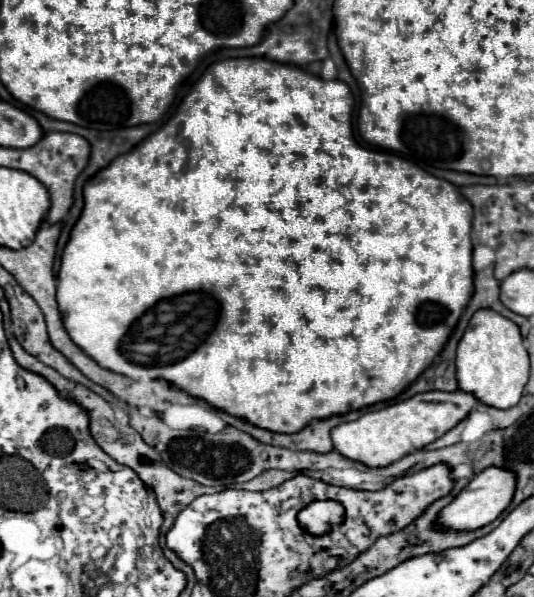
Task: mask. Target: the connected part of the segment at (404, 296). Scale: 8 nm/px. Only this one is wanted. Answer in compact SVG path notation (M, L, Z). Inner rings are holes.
M264 57L224 59L220 63L214 63L202 75L202 79L192 87L192 91L184 97L184 101L180 103L174 117L160 131L146 137L130 153L118 155L106 169L102 169L98 175L94 175L86 183L86 187L84 187L84 211L82 211L78 223L74 225L70 241L68 241L64 253L62 253L62 265L60 265L60 273L58 273L58 293L56 293L56 301L58 301L60 313L62 313L62 319L64 319L64 327L66 327L68 335L74 339L74 343L78 343L78 347L82 347L94 361L102 363L102 367L106 367L110 371L130 375L132 379L166 379L166 381L174 383L178 389L186 391L188 395L204 399L206 403L210 403L212 407L216 407L220 411L226 411L234 417L250 421L256 427L276 431L276 433L298 433L312 419L326 419L326 417L332 417L332 415L344 415L352 409L362 409L362 407L368 407L368 405L374 405L374 403L380 403L380 401L390 401L390 399L398 397L432 363L432 359L442 351L442 347L446 345L452 329L456 327L466 303L470 301L470 297L474 293L472 239L470 239L472 207L460 195L460 191L452 183L448 183L446 179L438 179L438 177L426 173L416 163L410 163L408 159L402 159L400 155L396 155L392 151L384 153L384 151L368 151L368 149L360 147L356 143L354 135L352 135L352 125L350 125L352 107L354 107L354 97L350 93L350 87L344 81L338 81L338 79L324 81L322 77L310 75L310 73L302 71L300 67L276 63L276 61L270 61L270 59L264 59ZM194 291L202 291L202 293L208 293L208 295L194 293ZM162 299L170 299L170 303L166 303L166 307L162 307ZM166 313L170 315L170 321L162 323L162 315L166 315ZM198 323L206 323L206 335L198 335Z

